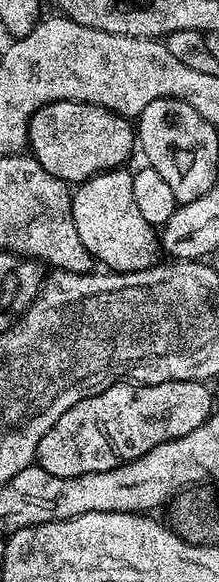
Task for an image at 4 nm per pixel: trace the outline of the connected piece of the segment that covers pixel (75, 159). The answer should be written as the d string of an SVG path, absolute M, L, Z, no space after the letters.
M79 100L46 104L30 117L28 148L34 159L56 178L67 182L91 180L102 172L112 172L136 152L136 128L125 116Z

